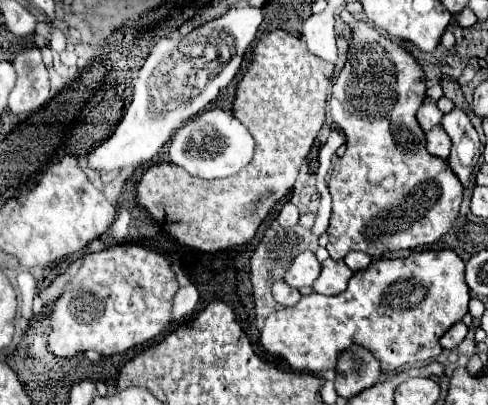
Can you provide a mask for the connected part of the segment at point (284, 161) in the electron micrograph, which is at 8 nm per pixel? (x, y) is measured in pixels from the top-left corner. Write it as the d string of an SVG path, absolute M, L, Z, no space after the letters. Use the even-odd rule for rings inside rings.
M282 29L263 34L253 52L253 62L237 86L237 98L233 104L233 114L255 138L255 156L249 166L223 180L201 180L175 164L163 162L151 166L137 184L137 202L151 214L151 218L161 222L163 230L167 230L177 242L203 252L217 252L235 244L245 244L255 236L273 204L287 196L293 188L299 166L309 154L317 132L325 124L325 102L333 86L333 64L311 54L301 38Z

